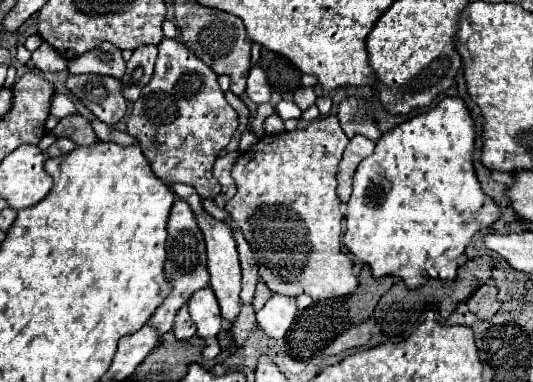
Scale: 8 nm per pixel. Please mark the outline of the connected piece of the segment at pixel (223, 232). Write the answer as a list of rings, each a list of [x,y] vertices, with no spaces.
[[[176,183],[176,185],[172,185],[172,189],[174,189],[174,193],[176,193],[180,199],[184,199],[184,201],[192,207],[192,211],[194,211],[194,215],[196,215],[196,221],[198,221],[198,227],[200,227],[200,231],[204,233],[206,251],[208,251],[210,287],[212,287],[212,291],[216,293],[216,299],[218,299],[218,303],[220,303],[220,311],[222,311],[224,325],[230,325],[230,323],[236,319],[236,315],[240,313],[240,305],[242,305],[242,301],[240,301],[240,273],[242,273],[242,269],[240,269],[240,261],[238,261],[238,249],[236,249],[236,239],[234,239],[234,235],[232,235],[232,227],[230,227],[228,223],[220,221],[220,219],[212,219],[212,217],[204,211],[200,195],[198,195],[196,189],[192,189],[190,185]]]

